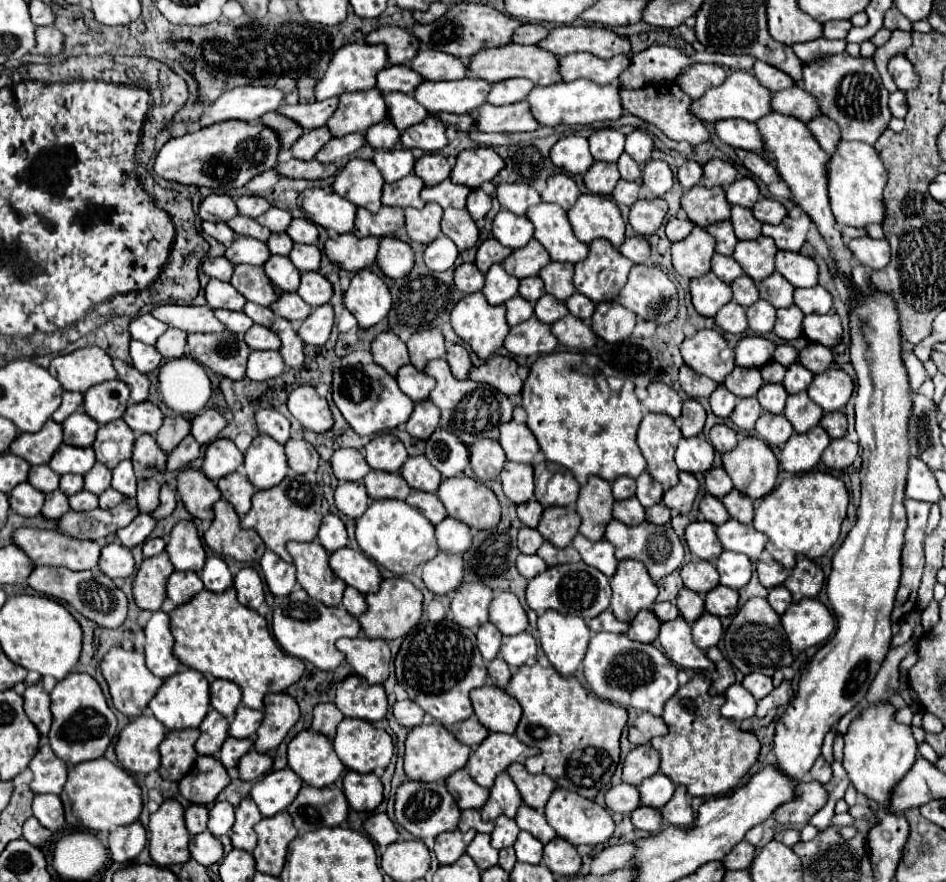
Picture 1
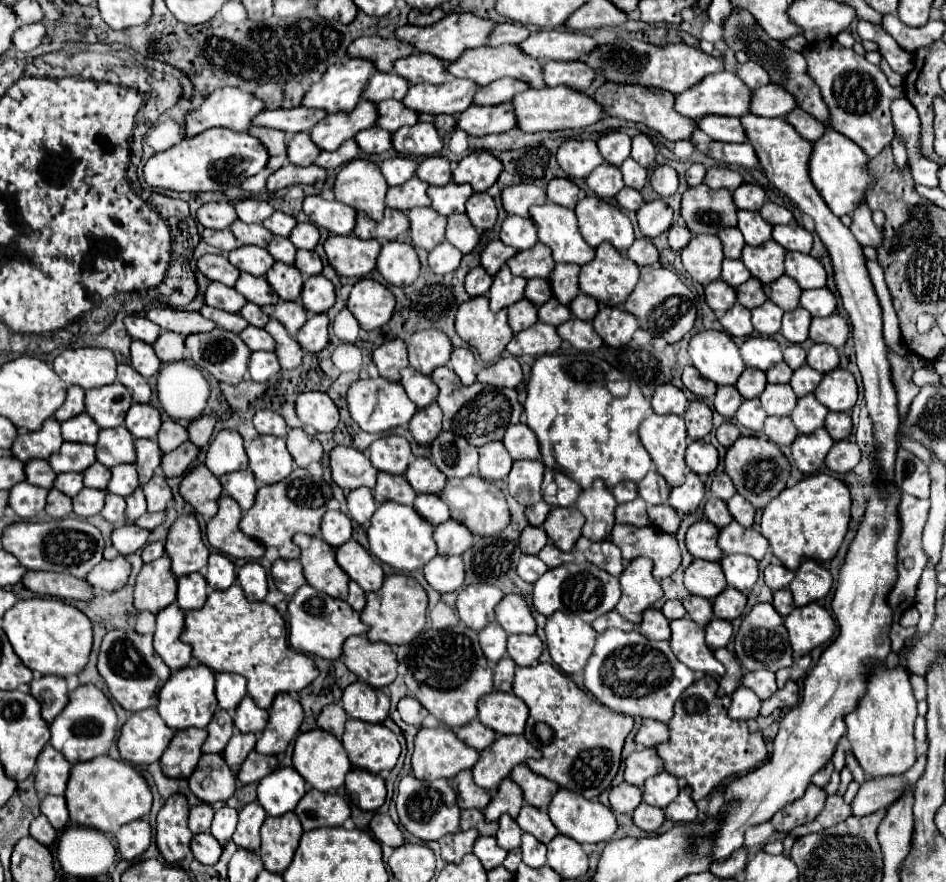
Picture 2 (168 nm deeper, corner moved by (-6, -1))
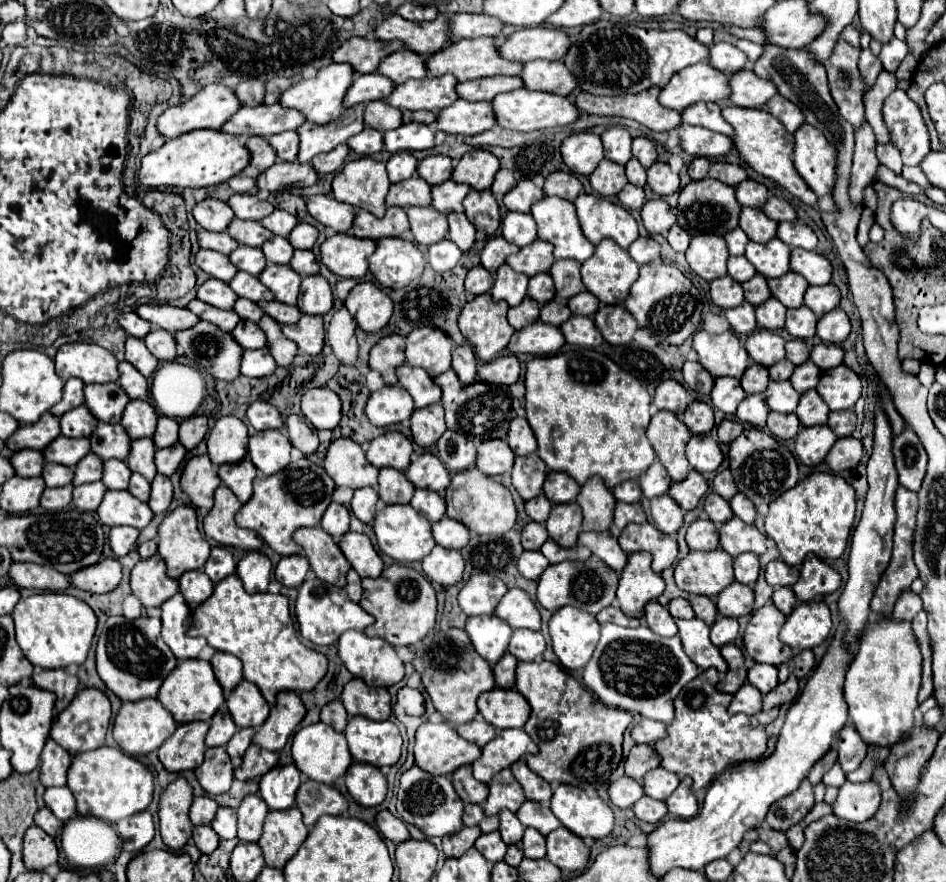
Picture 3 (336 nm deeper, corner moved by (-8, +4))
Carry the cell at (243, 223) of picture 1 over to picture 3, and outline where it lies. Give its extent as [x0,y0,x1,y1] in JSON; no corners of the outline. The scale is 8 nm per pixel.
[228,218,272,248]

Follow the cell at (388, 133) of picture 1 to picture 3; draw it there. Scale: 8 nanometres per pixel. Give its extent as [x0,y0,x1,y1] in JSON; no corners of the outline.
[346,128,384,156]

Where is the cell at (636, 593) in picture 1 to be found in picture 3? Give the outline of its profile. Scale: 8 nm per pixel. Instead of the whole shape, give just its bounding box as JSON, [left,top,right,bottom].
[618,552,664,618]

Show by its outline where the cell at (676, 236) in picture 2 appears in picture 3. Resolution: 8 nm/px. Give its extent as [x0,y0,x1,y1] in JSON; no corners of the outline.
[668,224,690,252]

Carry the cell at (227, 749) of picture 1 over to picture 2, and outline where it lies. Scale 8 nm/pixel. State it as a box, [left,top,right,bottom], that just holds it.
[222,731,256,767]

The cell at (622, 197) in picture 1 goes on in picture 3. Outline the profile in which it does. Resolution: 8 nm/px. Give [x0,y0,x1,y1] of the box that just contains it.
[618,184,646,210]

